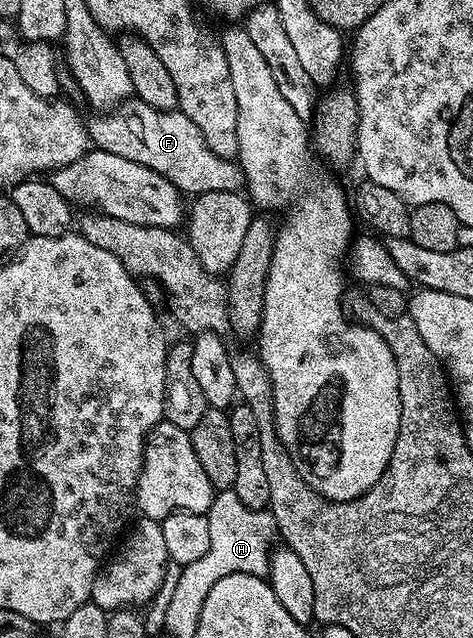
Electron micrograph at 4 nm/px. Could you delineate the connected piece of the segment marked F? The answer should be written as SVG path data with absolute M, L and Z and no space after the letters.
M129 100L92 117L96 118L89 117L86 125L95 149L114 152L114 156L134 160L134 164L142 164L158 172L158 176L166 176L181 195L195 196L223 190L240 192L245 189L239 161L210 152L202 132L198 132L198 124L180 113L179 109L159 110L150 108L150 104L145 102Z

